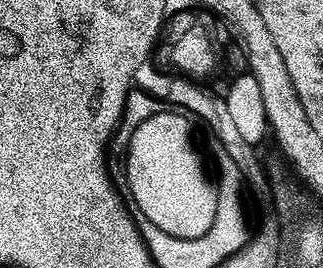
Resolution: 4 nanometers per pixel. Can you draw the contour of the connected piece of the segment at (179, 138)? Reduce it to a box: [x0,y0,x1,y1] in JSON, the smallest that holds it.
[112,90,218,238]

